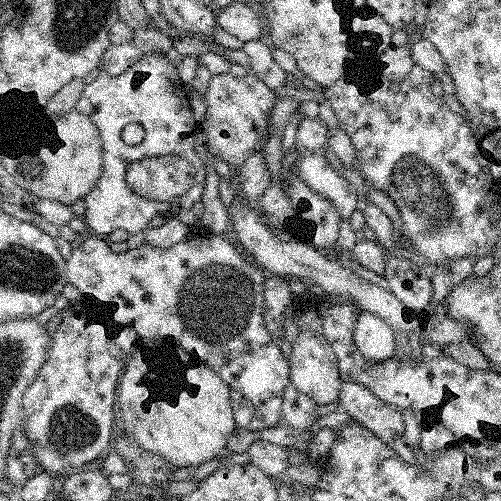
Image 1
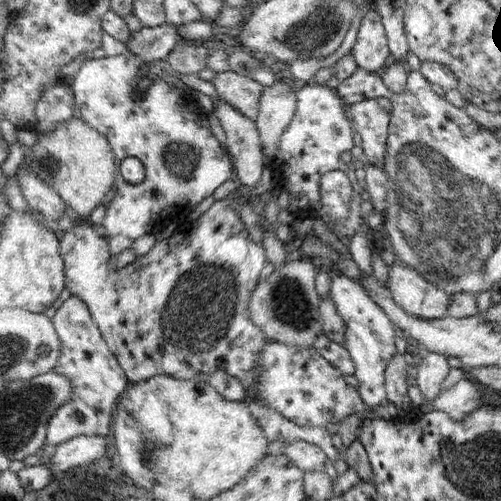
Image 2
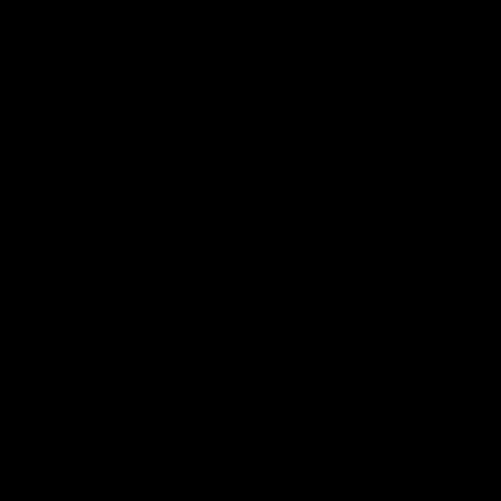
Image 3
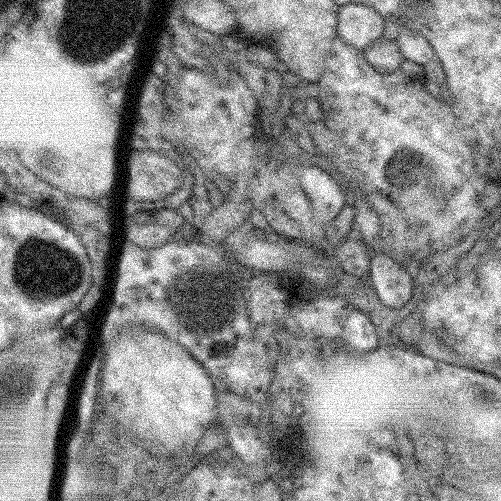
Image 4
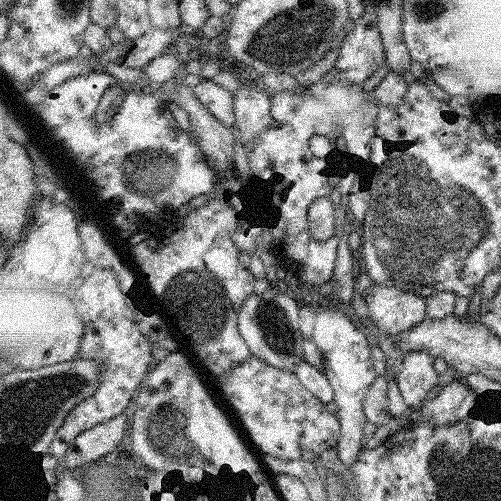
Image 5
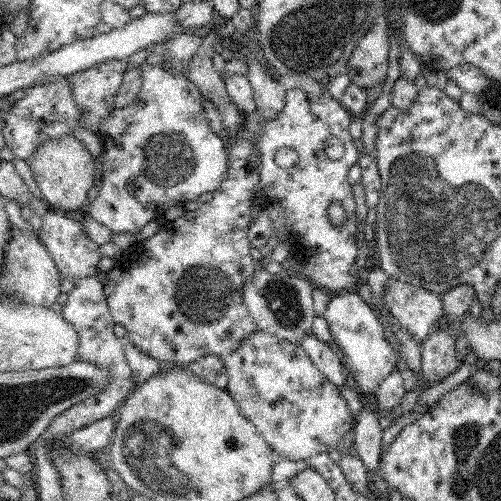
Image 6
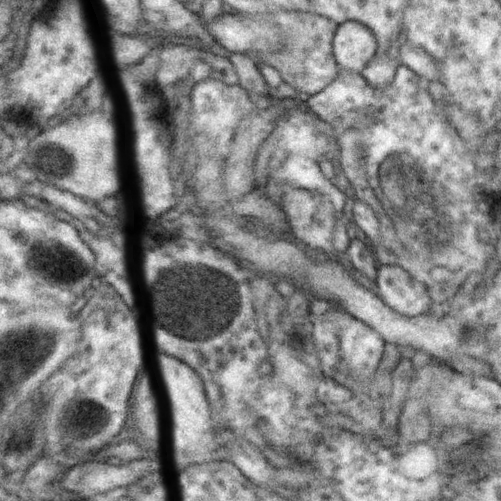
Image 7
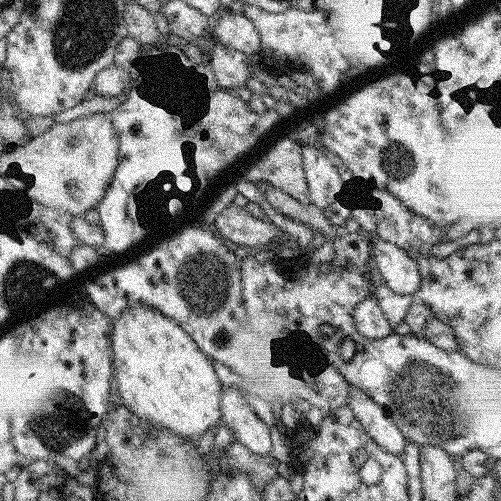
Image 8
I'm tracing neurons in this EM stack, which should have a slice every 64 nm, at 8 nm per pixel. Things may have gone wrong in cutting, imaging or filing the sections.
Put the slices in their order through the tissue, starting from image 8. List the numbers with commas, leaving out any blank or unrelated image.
8, 4, 1, 7, 2, 5, 6

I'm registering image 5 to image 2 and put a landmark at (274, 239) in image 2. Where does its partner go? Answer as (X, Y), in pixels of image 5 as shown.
(262, 268)

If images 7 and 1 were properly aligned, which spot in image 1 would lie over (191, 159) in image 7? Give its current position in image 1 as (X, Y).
(219, 145)

